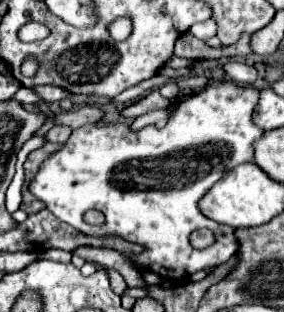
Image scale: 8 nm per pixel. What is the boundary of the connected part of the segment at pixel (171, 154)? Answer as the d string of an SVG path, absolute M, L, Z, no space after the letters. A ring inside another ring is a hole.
M212 79L212 81L208 81L208 87L206 87L200 95L194 95L194 97L190 97L188 101L184 101L184 103L180 103L180 105L176 107L176 111L172 113L172 117L170 117L170 121L168 121L168 125L166 125L164 129L144 127L142 131L132 133L132 131L128 129L128 125L124 125L124 123L122 123L122 125L120 125L120 123L114 123L114 125L90 123L90 125L78 127L78 129L72 131L72 135L70 135L70 139L66 141L66 145L64 145L58 153L54 153L48 161L42 163L38 175L36 175L34 181L30 183L30 191L32 191L32 195L36 195L38 199L42 199L42 201L46 203L46 207L48 207L58 219L62 219L64 223L70 223L72 227L78 227L78 231L82 231L82 233L86 233L86 235L92 235L92 237L118 235L118 237L124 237L126 241L144 245L146 251L140 253L140 263L142 263L146 269L158 273L162 279L172 279L172 281L174 281L174 279L184 279L184 277L188 277L188 275L192 275L192 273L196 273L196 271L200 271L200 269L208 269L208 271L210 271L210 269L214 269L214 267L226 263L232 255L238 253L238 239L236 239L236 235L234 235L234 227L214 223L212 219L208 219L206 215L202 215L202 211L198 209L198 201L212 189L212 185L214 185L216 181L222 179L222 175L224 175L226 171L234 169L234 167L240 165L240 163L248 163L248 161L254 159L254 141L258 141L258 139L262 137L262 133L264 133L264 131L262 131L258 125L254 125L254 121L252 121L252 113L254 113L256 105L258 105L259 97L260 91L256 88L238 85L238 83L232 83L232 81L226 81L226 79L224 79L224 81L214 81L214 79ZM90 209L102 211L102 213L106 215L106 223L104 223L104 225L88 225L88 223L84 223L84 213L90 211ZM200 227L206 227L206 229L210 229L210 231L214 233L216 241L214 241L212 249L194 249L194 247L190 245L190 233L192 233L194 229L200 229Z

